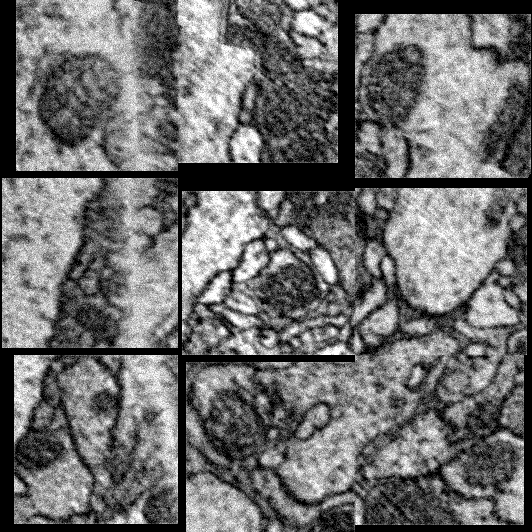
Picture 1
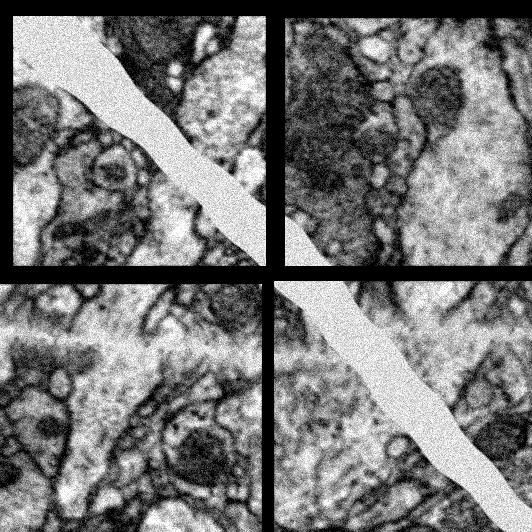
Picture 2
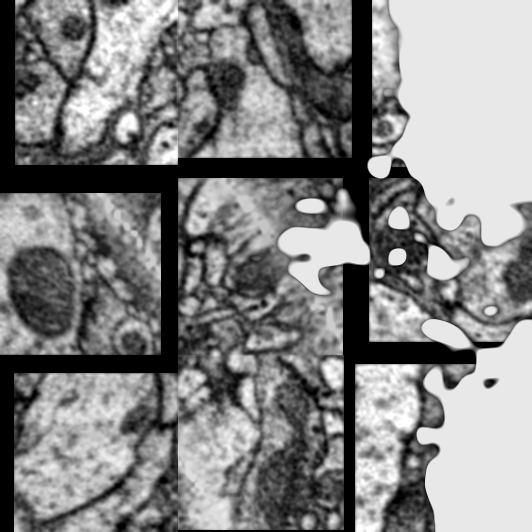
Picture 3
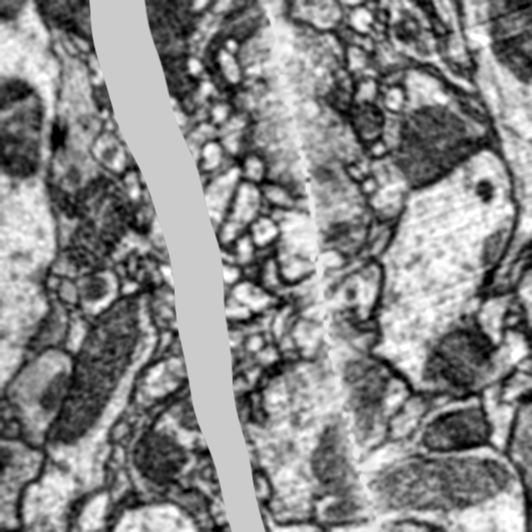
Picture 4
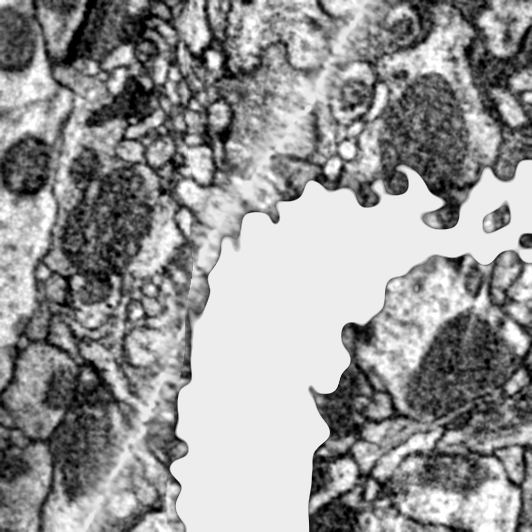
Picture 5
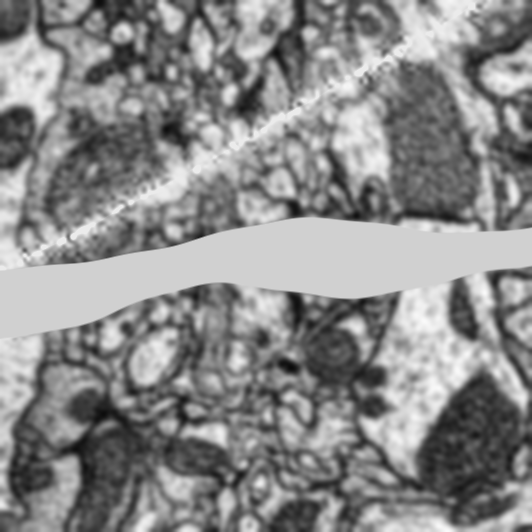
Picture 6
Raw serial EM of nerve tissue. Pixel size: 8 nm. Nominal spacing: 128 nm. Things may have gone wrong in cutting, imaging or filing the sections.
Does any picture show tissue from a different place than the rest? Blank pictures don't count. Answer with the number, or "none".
none

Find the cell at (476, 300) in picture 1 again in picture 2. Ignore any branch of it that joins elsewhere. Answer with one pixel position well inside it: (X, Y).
(518, 260)

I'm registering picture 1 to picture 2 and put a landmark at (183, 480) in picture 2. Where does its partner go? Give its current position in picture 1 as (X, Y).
(209, 460)

